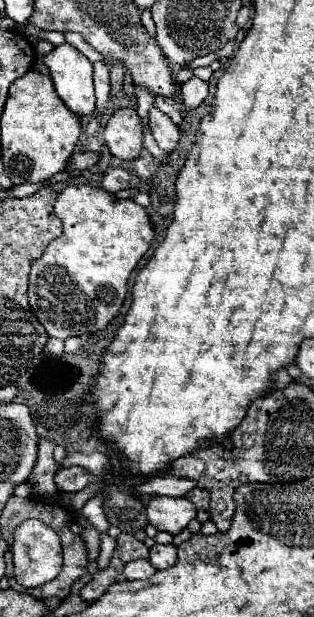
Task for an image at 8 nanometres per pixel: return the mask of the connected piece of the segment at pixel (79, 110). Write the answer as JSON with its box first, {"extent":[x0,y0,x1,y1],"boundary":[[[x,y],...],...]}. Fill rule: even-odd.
{"extent":[37,42,95,116],"boundary":[[[63,42],[37,60],[51,70],[51,80],[55,84],[57,96],[77,116],[87,116],[95,110],[93,64],[77,48]]]}

